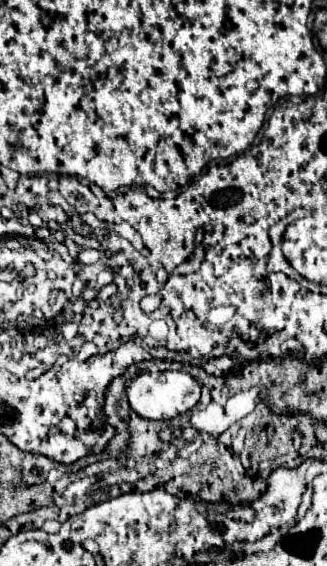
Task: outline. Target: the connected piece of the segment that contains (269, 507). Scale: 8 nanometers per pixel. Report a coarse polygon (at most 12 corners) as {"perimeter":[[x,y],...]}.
{"perimeter":[[307,466],[283,472],[283,486],[251,504],[251,523],[222,522],[223,539],[255,542],[296,519]]}

